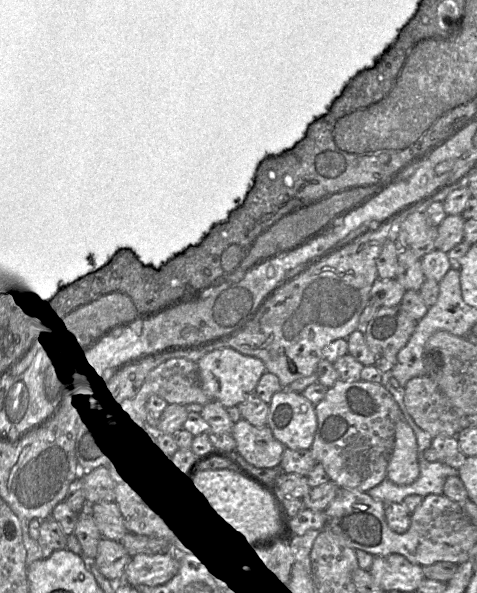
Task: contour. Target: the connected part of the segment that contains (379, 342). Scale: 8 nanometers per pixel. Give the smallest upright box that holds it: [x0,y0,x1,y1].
[348,304,418,373]

